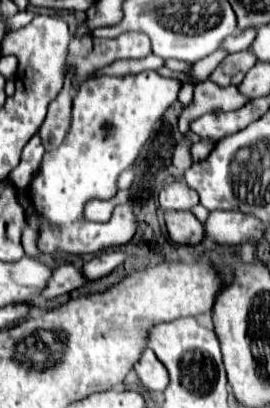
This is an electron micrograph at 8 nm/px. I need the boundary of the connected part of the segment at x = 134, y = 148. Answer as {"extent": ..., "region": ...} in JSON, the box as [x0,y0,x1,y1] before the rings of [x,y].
{"extent":[29,71,181,255],"region":[[[143,71],[137,75],[127,75],[127,77],[107,77],[107,75],[99,75],[99,77],[91,77],[87,79],[79,91],[75,93],[75,107],[73,107],[73,117],[71,117],[71,127],[69,133],[65,137],[65,141],[55,149],[45,153],[39,171],[35,173],[31,185],[29,185],[29,195],[33,199],[33,205],[37,209],[37,213],[41,213],[47,221],[57,223],[59,229],[51,229],[45,227],[39,235],[39,249],[43,253],[53,253],[57,249],[63,249],[67,253],[77,253],[77,255],[85,255],[85,253],[95,253],[107,247],[119,247],[125,245],[127,241],[131,241],[131,237],[135,235],[135,215],[133,209],[129,205],[117,205],[113,211],[113,217],[109,219],[109,223],[91,223],[83,219],[83,205],[93,199],[93,197],[101,197],[101,199],[111,199],[117,193],[117,177],[123,169],[131,167],[139,155],[139,149],[143,147],[143,143],[147,141],[147,137],[151,135],[151,129],[155,129],[155,123],[161,119],[161,115],[165,113],[165,109],[177,101],[177,93],[179,93],[181,83],[177,79],[171,77],[163,77],[155,71]]]}

